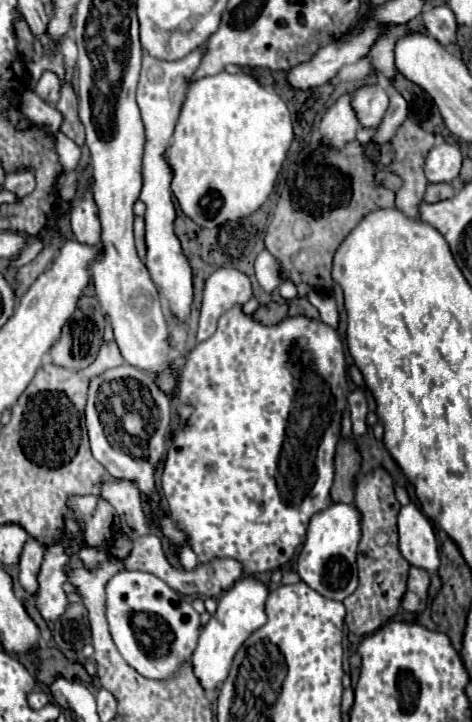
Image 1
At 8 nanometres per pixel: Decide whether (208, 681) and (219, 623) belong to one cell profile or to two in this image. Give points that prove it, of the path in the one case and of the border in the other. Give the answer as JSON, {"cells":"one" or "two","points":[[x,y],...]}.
{"cells":"one","points":[[217,659]]}

